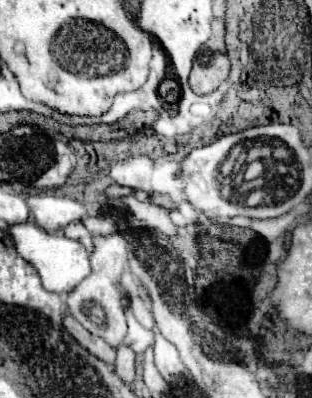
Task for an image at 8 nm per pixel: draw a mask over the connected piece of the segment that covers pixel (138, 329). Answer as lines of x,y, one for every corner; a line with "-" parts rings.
131,314
127,316
127,320
129,320
129,332
125,336
125,344
129,344
137,354
143,354
153,344
151,332
145,330

